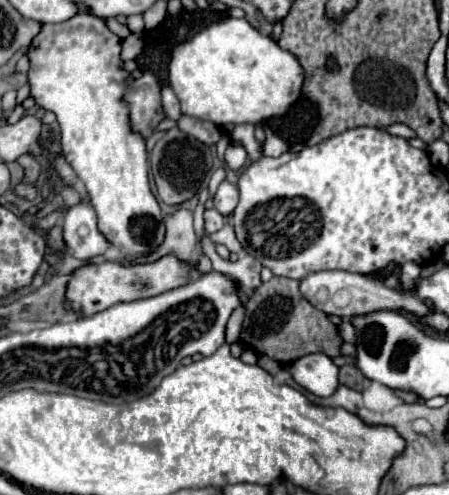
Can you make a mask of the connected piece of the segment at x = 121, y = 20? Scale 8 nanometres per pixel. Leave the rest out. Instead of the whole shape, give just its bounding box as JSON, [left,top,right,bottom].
[105,17,129,37]

